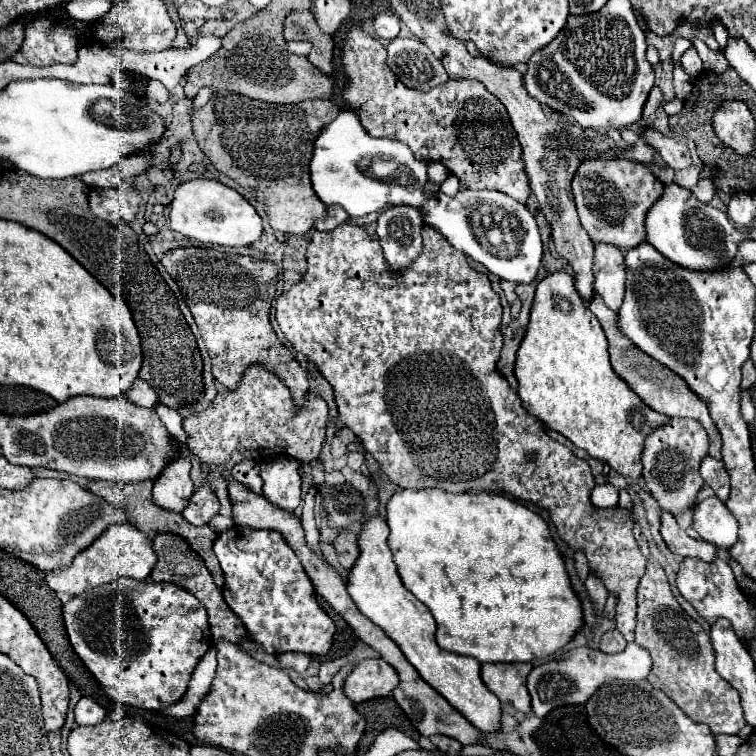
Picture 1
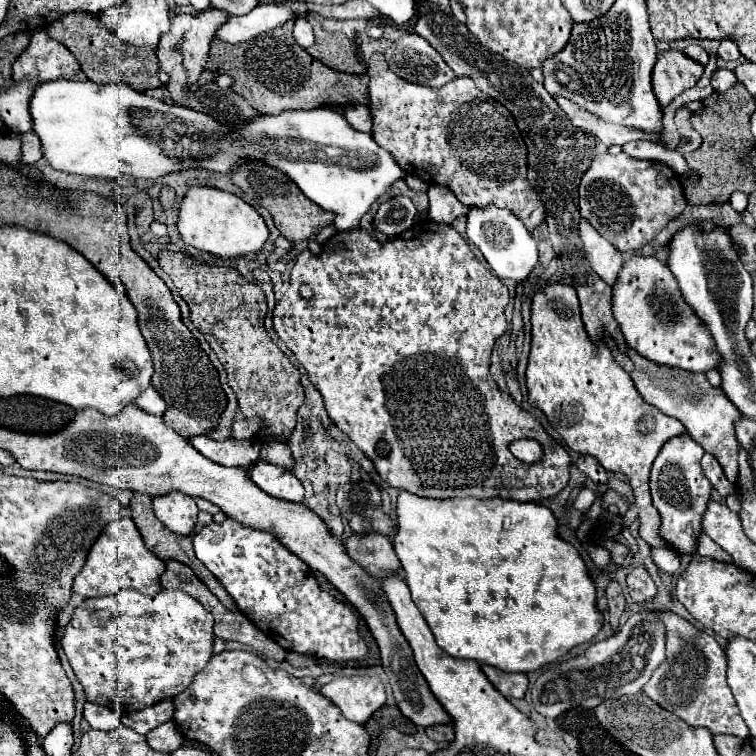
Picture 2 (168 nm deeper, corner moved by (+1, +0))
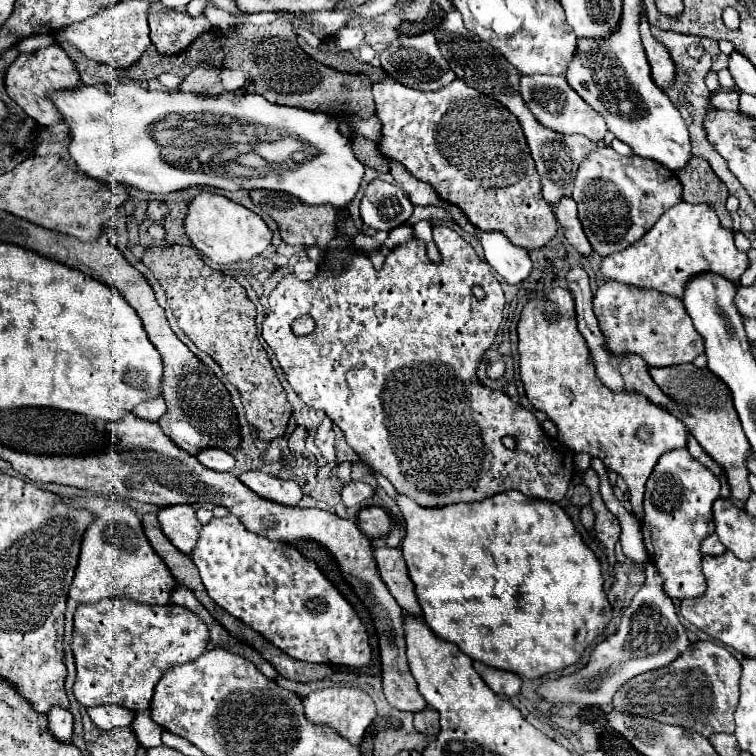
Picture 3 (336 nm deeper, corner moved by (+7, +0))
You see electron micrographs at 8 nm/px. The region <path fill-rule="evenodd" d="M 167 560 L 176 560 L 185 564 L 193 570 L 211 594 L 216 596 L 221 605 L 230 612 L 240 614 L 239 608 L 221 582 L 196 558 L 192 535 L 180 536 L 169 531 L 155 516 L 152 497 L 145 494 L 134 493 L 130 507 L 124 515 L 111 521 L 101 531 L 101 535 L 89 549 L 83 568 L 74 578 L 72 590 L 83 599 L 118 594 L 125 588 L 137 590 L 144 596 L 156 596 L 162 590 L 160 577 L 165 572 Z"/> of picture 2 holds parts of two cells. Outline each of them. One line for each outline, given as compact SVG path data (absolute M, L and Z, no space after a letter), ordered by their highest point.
M134 493L134 497L130 502L130 507L127 512L129 512L133 518L133 522L135 522L139 530L145 546L149 547L149 549L153 551L153 554L156 554L159 559L164 561L176 560L177 562L185 564L185 566L193 570L197 578L199 578L199 580L205 584L206 588L211 591L211 594L216 596L221 602L221 605L228 608L230 612L240 614L239 608L237 608L234 600L229 596L228 592L226 592L225 588L223 588L221 582L219 582L219 580L209 572L209 569L206 568L198 558L196 558L193 549L192 535L180 536L169 531L168 528L155 516L151 496Z
M125 511L124 515L111 521L101 531L101 535L89 549L83 568L74 578L72 590L83 599L118 594L125 588L137 590L144 596L156 596L162 590L160 577L165 569L165 561L145 546L133 518Z

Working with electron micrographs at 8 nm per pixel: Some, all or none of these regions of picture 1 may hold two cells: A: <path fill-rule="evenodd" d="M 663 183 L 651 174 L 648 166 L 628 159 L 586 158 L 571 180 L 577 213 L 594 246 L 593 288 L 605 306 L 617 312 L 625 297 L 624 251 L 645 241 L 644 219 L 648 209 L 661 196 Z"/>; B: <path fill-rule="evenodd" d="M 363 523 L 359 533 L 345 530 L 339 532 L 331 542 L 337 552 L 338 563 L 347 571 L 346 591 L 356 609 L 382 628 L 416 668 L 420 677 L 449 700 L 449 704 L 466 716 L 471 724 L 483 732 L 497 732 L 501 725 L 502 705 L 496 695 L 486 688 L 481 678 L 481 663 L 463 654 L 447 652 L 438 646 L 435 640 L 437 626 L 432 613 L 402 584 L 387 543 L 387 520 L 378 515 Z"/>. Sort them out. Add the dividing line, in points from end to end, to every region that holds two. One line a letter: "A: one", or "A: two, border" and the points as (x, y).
A: two, border (595, 243), (609, 243), (623, 251)
B: two, border (357, 533), (358, 555), (347, 571)

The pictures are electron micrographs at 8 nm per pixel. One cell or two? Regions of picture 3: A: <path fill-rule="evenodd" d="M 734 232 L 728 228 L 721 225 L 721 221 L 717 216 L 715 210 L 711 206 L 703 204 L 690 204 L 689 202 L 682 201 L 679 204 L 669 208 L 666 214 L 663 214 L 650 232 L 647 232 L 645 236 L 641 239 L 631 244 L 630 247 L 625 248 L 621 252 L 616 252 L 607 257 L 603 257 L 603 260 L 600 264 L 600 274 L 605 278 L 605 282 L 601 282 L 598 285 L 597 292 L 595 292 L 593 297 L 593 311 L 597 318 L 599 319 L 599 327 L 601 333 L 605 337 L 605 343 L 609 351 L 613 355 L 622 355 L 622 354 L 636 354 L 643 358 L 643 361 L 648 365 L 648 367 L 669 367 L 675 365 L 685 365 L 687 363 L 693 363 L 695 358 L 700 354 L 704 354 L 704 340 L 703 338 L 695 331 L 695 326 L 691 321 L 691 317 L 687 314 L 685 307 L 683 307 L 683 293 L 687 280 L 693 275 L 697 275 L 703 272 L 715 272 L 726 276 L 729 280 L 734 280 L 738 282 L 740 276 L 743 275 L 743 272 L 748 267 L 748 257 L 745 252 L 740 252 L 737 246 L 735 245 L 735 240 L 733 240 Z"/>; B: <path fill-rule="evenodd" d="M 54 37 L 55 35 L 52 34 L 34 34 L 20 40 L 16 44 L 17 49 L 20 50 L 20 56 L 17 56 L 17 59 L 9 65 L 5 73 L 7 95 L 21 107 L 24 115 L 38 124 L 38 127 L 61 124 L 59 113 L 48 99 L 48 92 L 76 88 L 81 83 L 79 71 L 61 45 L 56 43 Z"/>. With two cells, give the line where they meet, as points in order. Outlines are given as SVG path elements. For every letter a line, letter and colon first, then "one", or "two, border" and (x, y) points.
A: two, border (605, 279), (614, 279), (631, 283), (637, 287), (651, 288), (675, 295), (681, 299)
B: two, border (55, 43), (53, 42), (32, 51), (20, 53)

